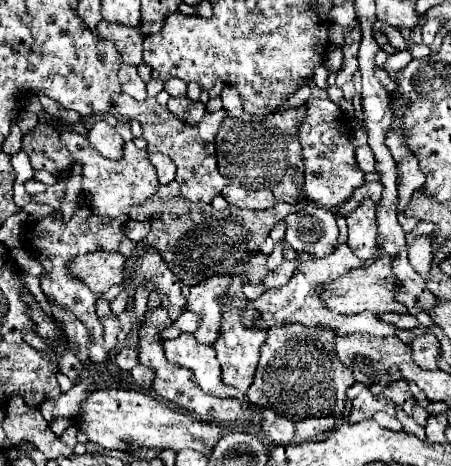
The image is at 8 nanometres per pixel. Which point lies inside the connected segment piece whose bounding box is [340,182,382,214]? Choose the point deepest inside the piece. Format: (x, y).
(373, 190)

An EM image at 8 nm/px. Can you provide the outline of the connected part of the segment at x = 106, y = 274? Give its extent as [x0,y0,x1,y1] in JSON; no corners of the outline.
[72,252,128,294]

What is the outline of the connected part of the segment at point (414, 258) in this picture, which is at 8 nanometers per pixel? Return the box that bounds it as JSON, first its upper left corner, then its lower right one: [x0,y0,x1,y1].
[408,236,432,280]

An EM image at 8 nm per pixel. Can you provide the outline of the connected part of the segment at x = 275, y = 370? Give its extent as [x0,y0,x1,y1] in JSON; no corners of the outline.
[246,324,354,422]

